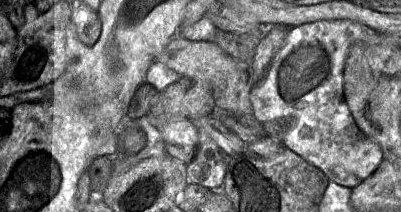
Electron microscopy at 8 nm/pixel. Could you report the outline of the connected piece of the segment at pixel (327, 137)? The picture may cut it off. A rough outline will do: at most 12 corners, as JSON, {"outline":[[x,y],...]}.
{"outline":[[348,19],[290,27],[250,92],[261,123],[352,189],[384,157],[343,90]]}

